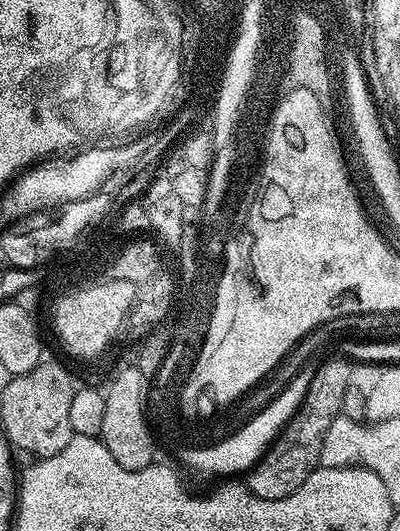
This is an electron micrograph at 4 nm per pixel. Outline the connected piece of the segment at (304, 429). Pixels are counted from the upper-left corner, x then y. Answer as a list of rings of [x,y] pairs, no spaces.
[[[346,357],[331,358],[316,368],[315,374],[309,377],[309,388],[297,408],[297,412],[288,420],[279,437],[271,443],[263,457],[246,471],[245,485],[253,492],[253,496],[261,496],[265,500],[281,500],[301,484],[319,466],[321,440],[325,440],[325,432],[329,432],[329,424],[341,417],[341,399],[345,396],[345,388],[351,386],[349,380],[352,363]]]

